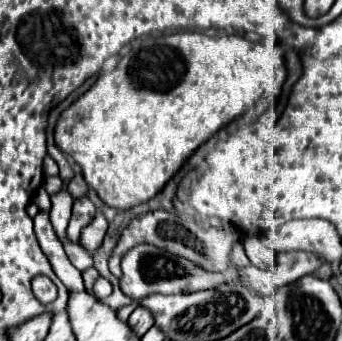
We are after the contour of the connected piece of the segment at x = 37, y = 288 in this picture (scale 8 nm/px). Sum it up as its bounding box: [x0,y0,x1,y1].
[32,275,48,304]

